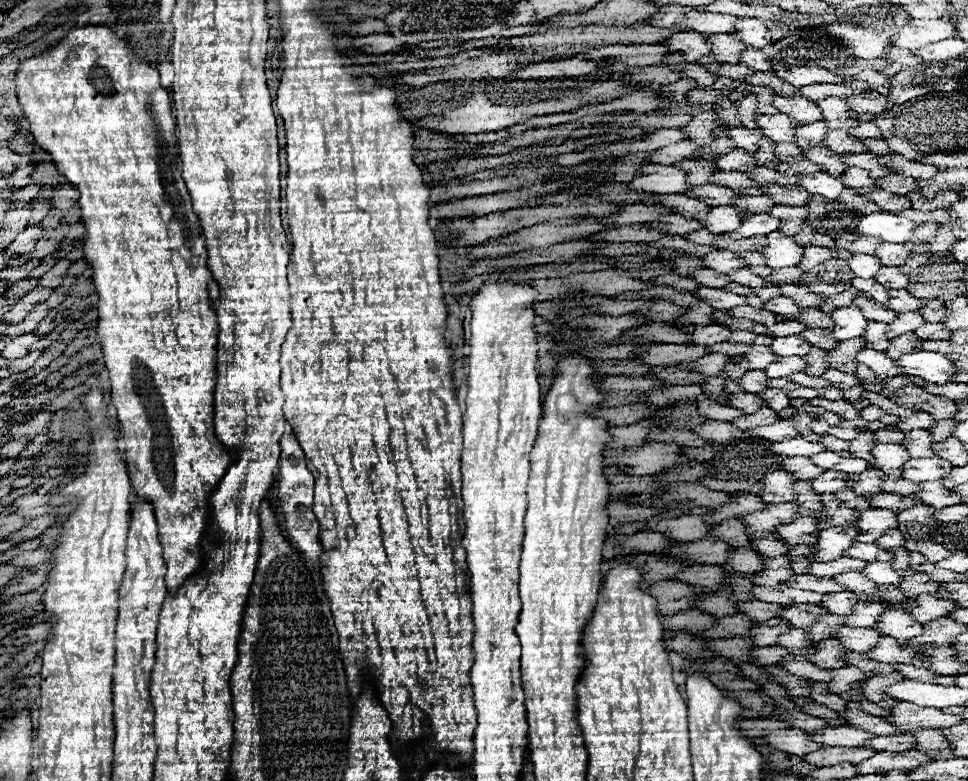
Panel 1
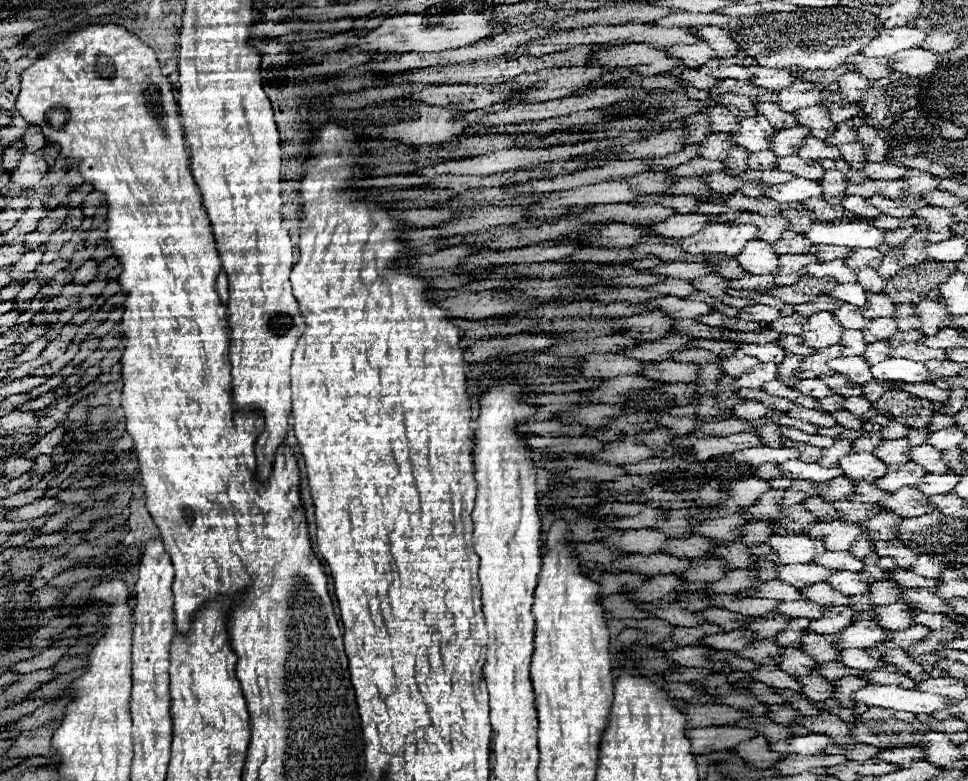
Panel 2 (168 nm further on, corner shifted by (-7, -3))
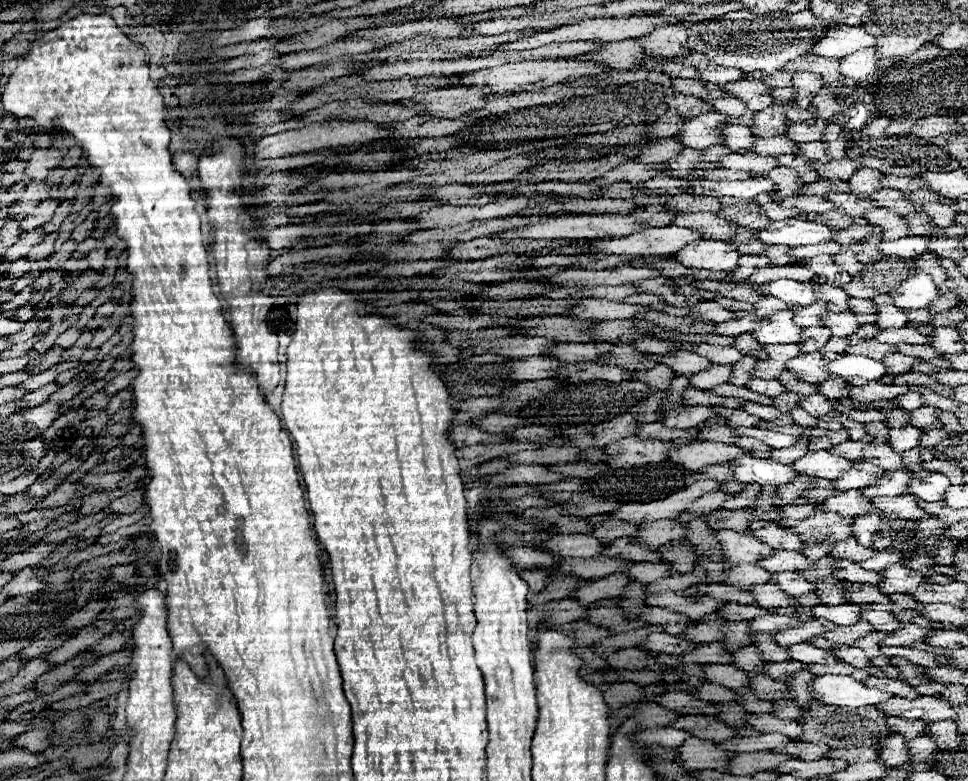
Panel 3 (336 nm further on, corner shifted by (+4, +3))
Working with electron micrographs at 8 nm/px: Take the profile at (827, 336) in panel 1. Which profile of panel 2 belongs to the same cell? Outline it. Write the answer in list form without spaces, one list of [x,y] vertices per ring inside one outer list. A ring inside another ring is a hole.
[[[791,334],[779,338],[779,340],[777,340],[777,346],[781,346],[787,354],[797,354],[797,356],[809,356],[809,354],[815,352],[813,348],[805,346],[799,336],[791,336]]]

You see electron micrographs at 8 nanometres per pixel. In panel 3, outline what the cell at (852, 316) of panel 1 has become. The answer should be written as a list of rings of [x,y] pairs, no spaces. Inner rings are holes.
[[[782,310],[772,316],[766,316],[766,322],[754,330],[754,336],[760,344],[790,344],[802,340],[802,328],[794,324],[792,310]]]

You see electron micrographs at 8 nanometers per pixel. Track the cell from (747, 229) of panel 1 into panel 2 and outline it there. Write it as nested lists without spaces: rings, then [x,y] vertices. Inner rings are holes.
[[[711,224],[703,228],[699,234],[677,240],[679,246],[689,254],[727,254],[735,256],[749,240],[757,234],[755,226],[741,224]]]

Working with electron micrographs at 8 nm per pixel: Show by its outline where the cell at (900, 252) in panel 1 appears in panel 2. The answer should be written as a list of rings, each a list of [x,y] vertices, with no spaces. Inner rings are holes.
[[[865,248],[865,250],[853,250],[851,256],[845,258],[845,262],[853,268],[853,266],[871,266],[877,268],[881,262],[883,254],[877,248]]]

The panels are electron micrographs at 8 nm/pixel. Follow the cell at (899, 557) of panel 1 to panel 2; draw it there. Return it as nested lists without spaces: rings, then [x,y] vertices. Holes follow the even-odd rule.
[[[871,554],[863,558],[865,568],[861,570],[861,574],[863,574],[863,580],[865,580],[865,582],[875,582],[875,580],[885,580],[885,578],[887,578],[887,572],[883,572],[883,570],[879,570],[879,568],[875,566],[877,560],[879,560],[879,558],[877,558],[877,556],[871,558]]]

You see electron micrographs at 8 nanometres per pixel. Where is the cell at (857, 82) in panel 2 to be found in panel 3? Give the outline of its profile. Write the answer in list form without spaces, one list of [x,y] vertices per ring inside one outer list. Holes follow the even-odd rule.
[[[796,74],[794,76],[794,100],[802,108],[810,106],[812,98],[822,88],[824,78],[820,74],[812,74],[812,80],[808,74]]]

